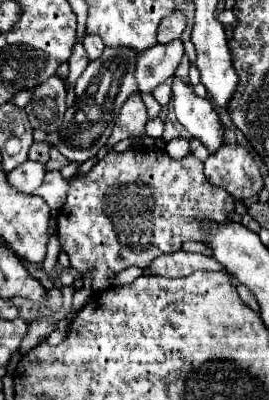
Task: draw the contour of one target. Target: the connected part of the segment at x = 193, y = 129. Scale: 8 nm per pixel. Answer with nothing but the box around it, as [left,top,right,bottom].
[173,78,223,154]

